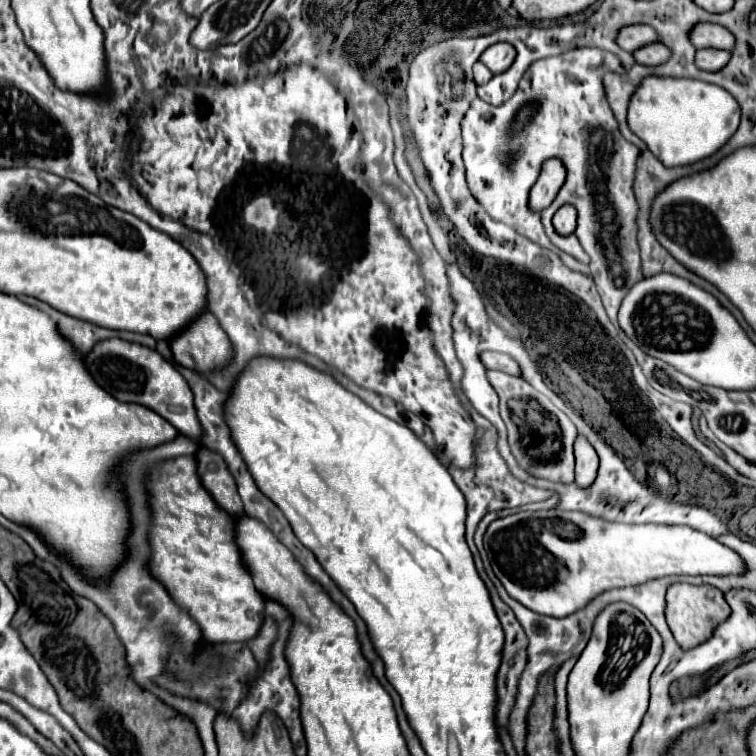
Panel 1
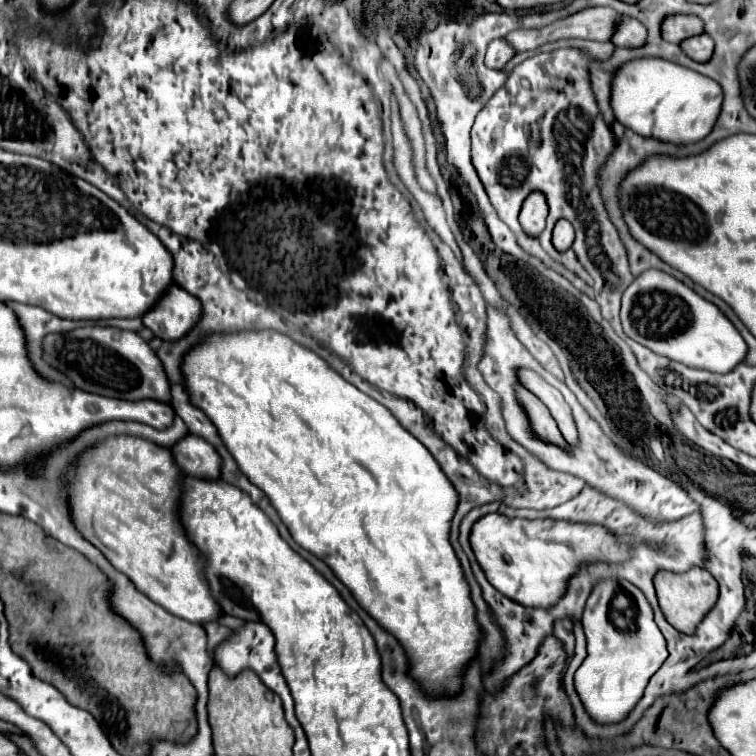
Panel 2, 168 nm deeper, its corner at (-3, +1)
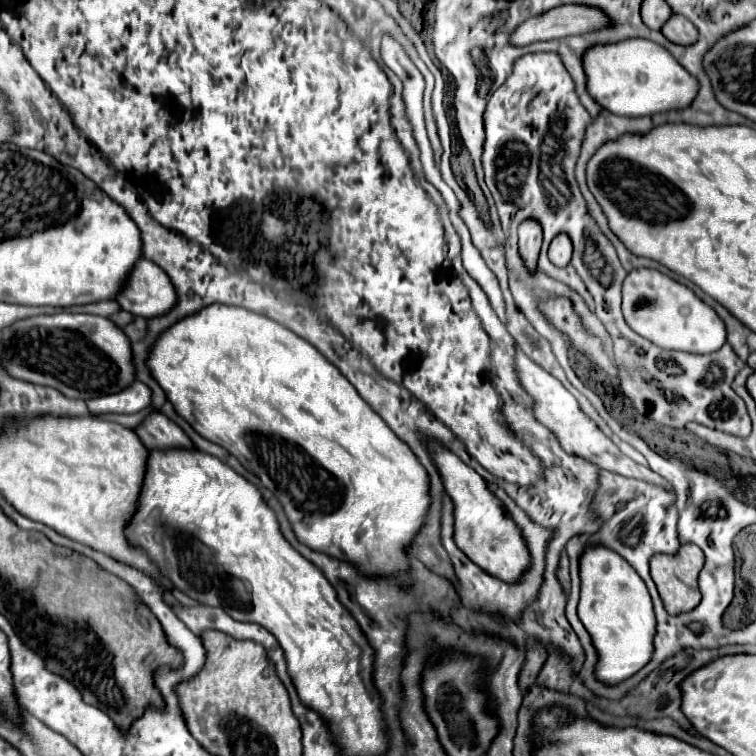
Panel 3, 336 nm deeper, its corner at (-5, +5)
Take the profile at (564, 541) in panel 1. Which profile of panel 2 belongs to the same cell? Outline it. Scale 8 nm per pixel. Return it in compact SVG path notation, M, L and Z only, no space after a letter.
M487 513L481 519L477 519L475 525L471 527L469 543L489 583L497 587L497 591L501 591L505 597L525 607L551 607L553 603L557 603L557 599L561 599L561 595L567 589L569 577L573 577L575 571L585 563L591 563L591 561L621 563L629 559L627 545L617 543L617 537L601 525L567 523L567 521L551 521L551 519L535 519L535 521L509 519L501 513Z

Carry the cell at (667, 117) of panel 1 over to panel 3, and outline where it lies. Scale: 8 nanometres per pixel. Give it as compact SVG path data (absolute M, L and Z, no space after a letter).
M629 39L617 45L593 47L583 57L587 89L595 101L621 117L647 117L665 111L687 109L699 93L699 81L681 67L667 49L649 39Z

